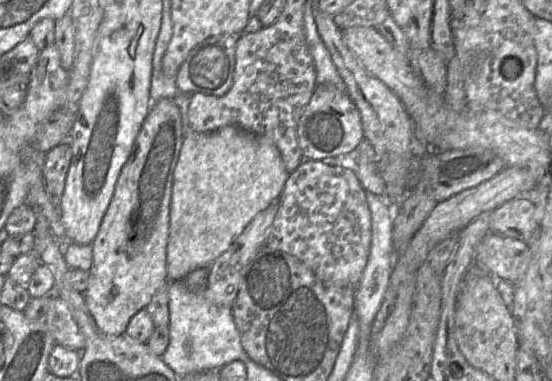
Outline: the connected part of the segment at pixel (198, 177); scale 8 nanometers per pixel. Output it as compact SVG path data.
M234 125L205 132L190 128L185 132L173 174L166 257L167 279L182 280L196 269L207 265L210 267L255 216L278 200L289 174L279 150L265 137Z

